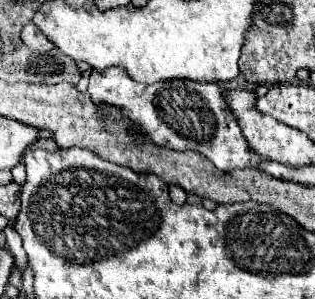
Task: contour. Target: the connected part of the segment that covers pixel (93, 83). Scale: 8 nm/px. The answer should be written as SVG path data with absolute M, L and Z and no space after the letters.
M110 67L106 71L92 71L88 93L96 105L108 103L120 107L156 145L174 151L198 151L222 171L258 167L262 161L266 161L248 147L216 83L172 79L166 83L142 85L130 79L122 67Z

